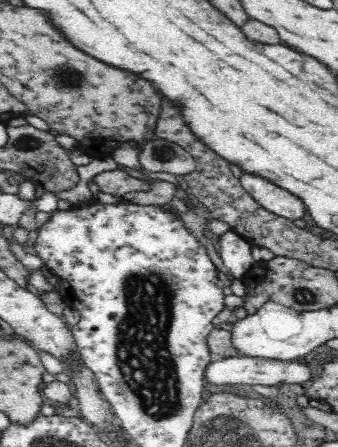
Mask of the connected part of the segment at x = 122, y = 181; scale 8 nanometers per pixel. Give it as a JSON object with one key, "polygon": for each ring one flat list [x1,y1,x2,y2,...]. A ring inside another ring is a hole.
{"polygon":[[119,169,95,175,91,181,93,181,93,185,97,185,99,193,117,195,117,197,123,197,127,193,149,193,153,189,151,183,131,177,127,171,119,171]]}

